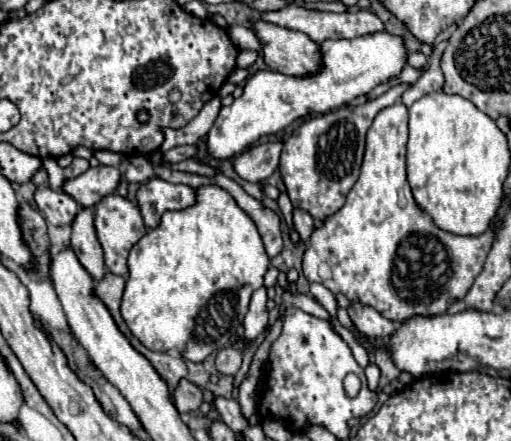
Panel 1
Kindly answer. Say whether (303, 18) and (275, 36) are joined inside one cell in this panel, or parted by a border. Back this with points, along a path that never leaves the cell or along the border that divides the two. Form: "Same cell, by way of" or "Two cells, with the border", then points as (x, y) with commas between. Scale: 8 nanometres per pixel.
Two cells, with the border (257, 18), (266, 23), (278, 25), (278, 27), (285, 27), (286, 29), (292, 29), (292, 31), (301, 31), (320, 46)

